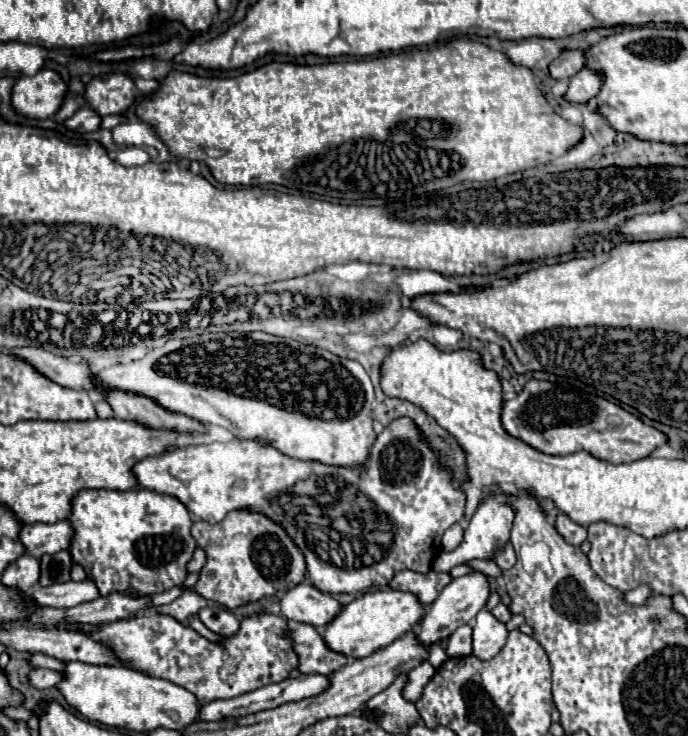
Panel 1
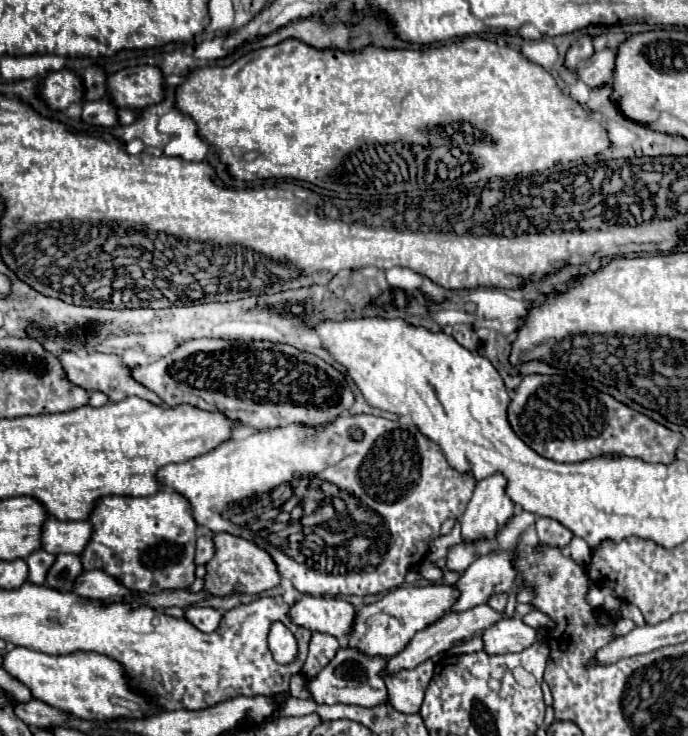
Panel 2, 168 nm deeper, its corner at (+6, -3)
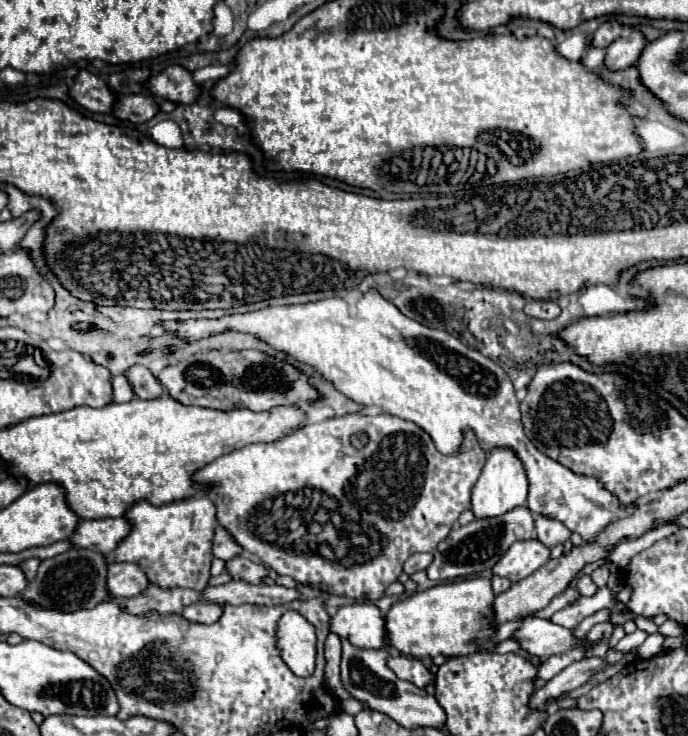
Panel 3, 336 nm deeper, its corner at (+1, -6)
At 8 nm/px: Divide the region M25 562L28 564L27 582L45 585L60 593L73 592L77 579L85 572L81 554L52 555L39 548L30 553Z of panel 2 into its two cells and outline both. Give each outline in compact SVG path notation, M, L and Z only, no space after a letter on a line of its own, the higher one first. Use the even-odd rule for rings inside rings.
M44 548L36 549L36 551L30 553L28 558L25 558L25 562L28 564L27 582L44 585L46 572L54 564L54 560L55 555L46 552Z
M60 553L48 568L44 585L60 593L73 592L77 579L84 572L81 554Z

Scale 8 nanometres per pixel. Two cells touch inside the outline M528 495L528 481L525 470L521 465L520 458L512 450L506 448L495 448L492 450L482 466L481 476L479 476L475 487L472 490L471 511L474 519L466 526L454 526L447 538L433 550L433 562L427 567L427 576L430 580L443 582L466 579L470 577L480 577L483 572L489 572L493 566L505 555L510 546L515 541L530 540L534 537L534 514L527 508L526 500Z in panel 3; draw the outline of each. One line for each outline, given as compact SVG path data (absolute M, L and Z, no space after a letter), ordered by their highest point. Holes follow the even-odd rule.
M495 448L487 455L481 476L473 487L470 510L473 511L474 520L495 518L520 506L525 506L527 495L528 481L520 458L512 450Z
M520 506L510 512L482 520L474 520L466 526L454 526L447 538L433 550L433 562L427 567L430 580L443 582L480 577L489 572L505 555L515 541L530 540L534 537L534 514L526 506Z

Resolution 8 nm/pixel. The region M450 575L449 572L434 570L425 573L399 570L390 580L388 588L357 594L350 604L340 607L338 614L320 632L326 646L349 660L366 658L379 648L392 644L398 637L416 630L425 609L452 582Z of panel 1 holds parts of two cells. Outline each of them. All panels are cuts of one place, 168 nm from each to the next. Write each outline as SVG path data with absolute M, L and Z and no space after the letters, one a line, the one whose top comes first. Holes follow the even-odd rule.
M399 570L394 574L388 584L391 590L411 592L418 598L425 608L430 607L450 582L452 576L449 572L414 572L412 570Z
M389 588L365 591L357 594L350 604L341 606L338 614L320 633L326 646L333 652L346 656L348 660L366 658L379 648L392 644L398 637L416 630L425 609L411 592Z

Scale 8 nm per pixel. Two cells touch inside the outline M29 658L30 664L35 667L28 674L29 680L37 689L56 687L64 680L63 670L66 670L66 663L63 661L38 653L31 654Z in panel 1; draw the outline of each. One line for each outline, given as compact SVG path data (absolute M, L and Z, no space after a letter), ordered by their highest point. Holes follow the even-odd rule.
M31 654L29 656L30 664L35 668L45 668L60 672L66 670L66 663L58 659L54 659L51 656L46 656L43 654Z
M35 668L35 670L31 670L28 676L30 682L37 689L47 689L50 686L56 687L57 684L64 680L63 671L56 672L45 668Z

